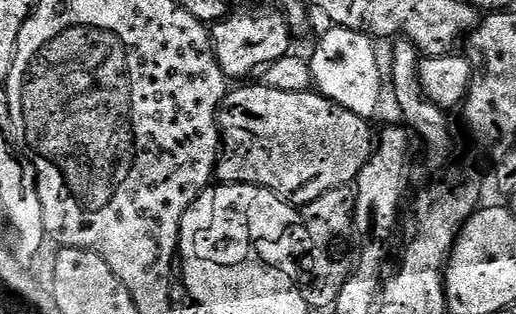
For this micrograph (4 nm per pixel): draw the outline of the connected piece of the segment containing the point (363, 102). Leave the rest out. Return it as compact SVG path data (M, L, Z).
M331 26L330 31L322 35L322 40L314 47L314 52L308 55L310 65L310 77L317 94L325 99L331 99L336 105L356 113L361 119L369 120L370 115L378 111L378 98L382 95L382 83L384 87L384 71L378 68L378 51L374 48L375 40L365 35L362 31L353 31L347 27Z

